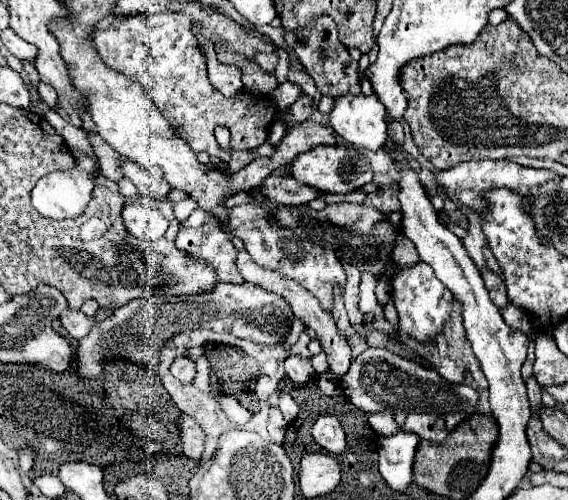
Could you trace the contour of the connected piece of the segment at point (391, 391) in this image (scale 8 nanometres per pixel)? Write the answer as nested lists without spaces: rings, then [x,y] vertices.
[[[367,349],[357,359],[351,361],[351,369],[341,379],[341,387],[345,391],[345,397],[359,407],[365,413],[377,413],[383,409],[389,409],[393,413],[433,413],[441,415],[447,423],[447,429],[457,427],[463,417],[475,413],[477,405],[477,391],[469,385],[455,385],[443,379],[435,369],[425,369],[421,363],[411,361],[407,357],[401,357],[391,351],[383,351],[385,359],[385,371],[379,369],[379,353],[377,349]]]

